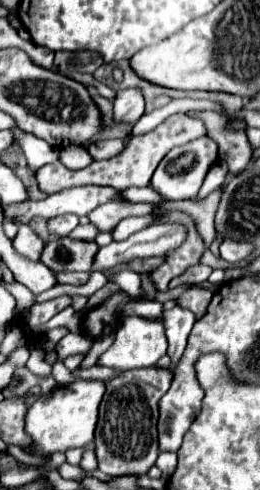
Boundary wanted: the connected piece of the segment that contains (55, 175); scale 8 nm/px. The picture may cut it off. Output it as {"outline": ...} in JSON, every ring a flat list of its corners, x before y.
{"outline":[[175,113,175,115,167,117,161,125,157,125,151,133,141,135,141,137,133,137,131,143,119,155,115,155,111,159,95,161,85,169,67,169,61,161,55,161,55,163,49,163,37,171,37,181,43,181,45,193,57,193,57,191,77,187,77,185,105,185,105,187,115,187,115,189,127,189,133,185,137,185,137,187,149,185,149,179,151,179,153,171,157,169,159,161,173,147,189,143,189,141,203,137,203,135,207,135,207,129,205,129,201,119,193,119,185,113]]}

